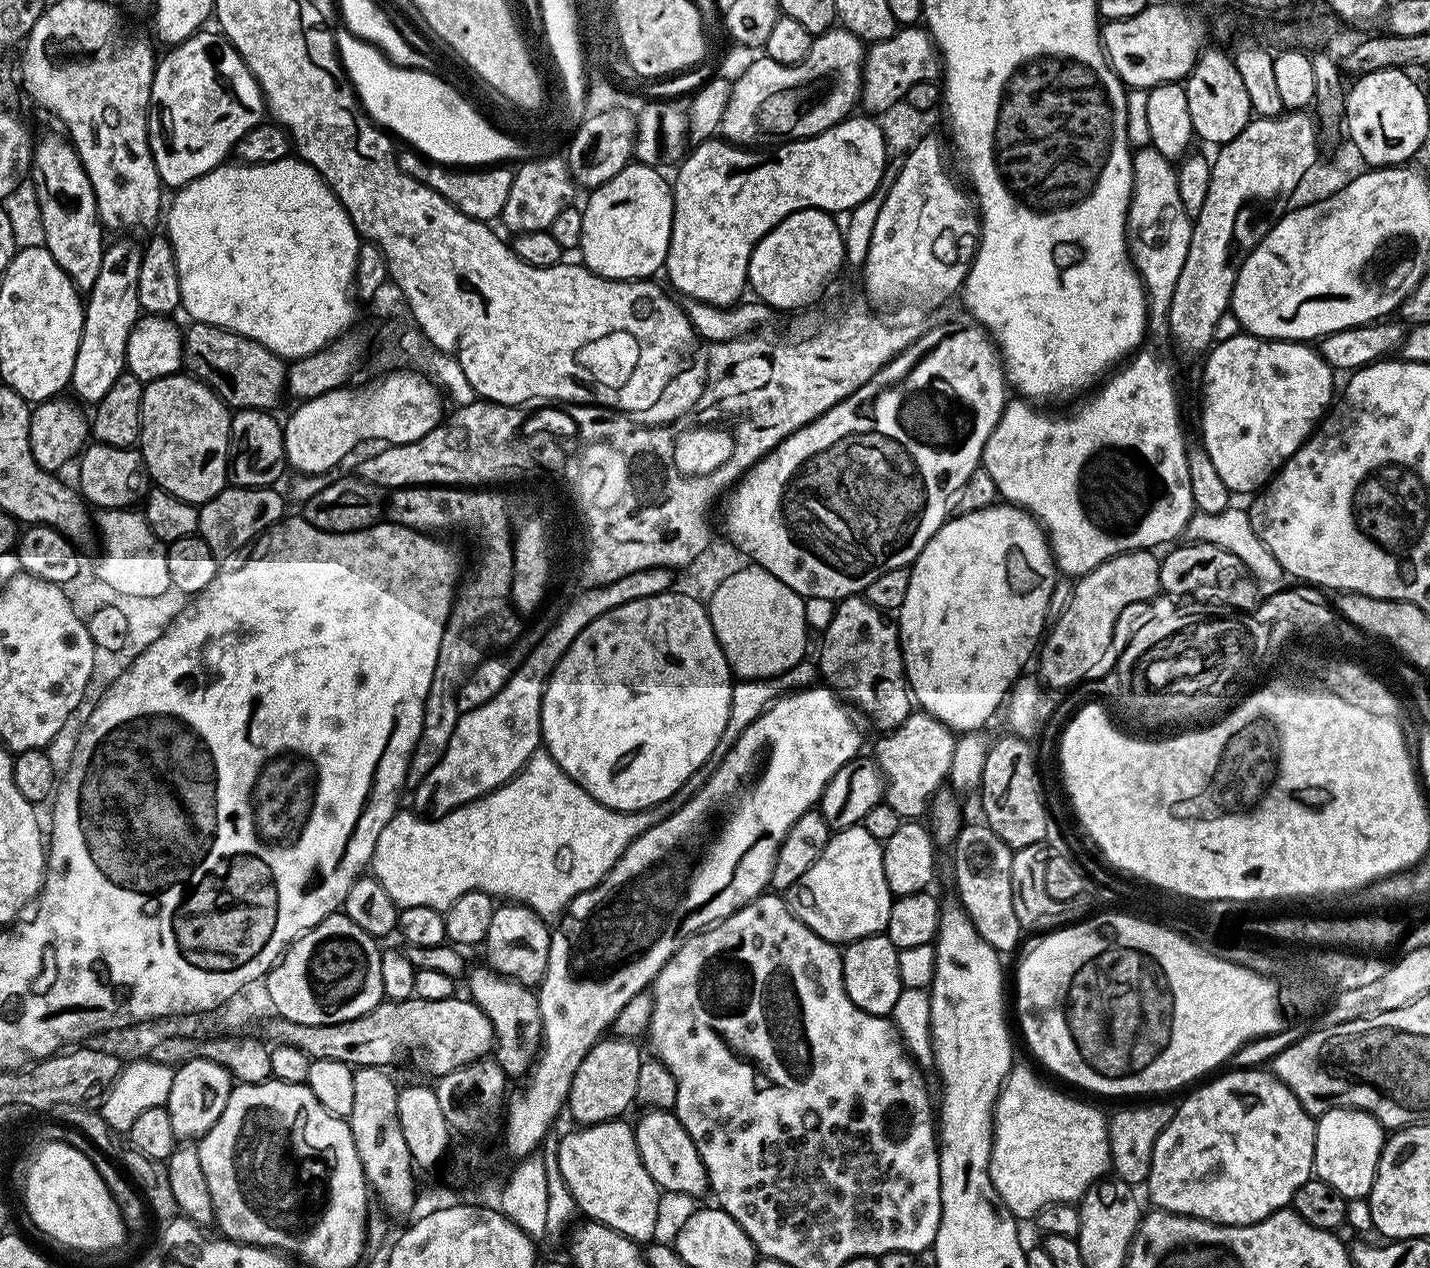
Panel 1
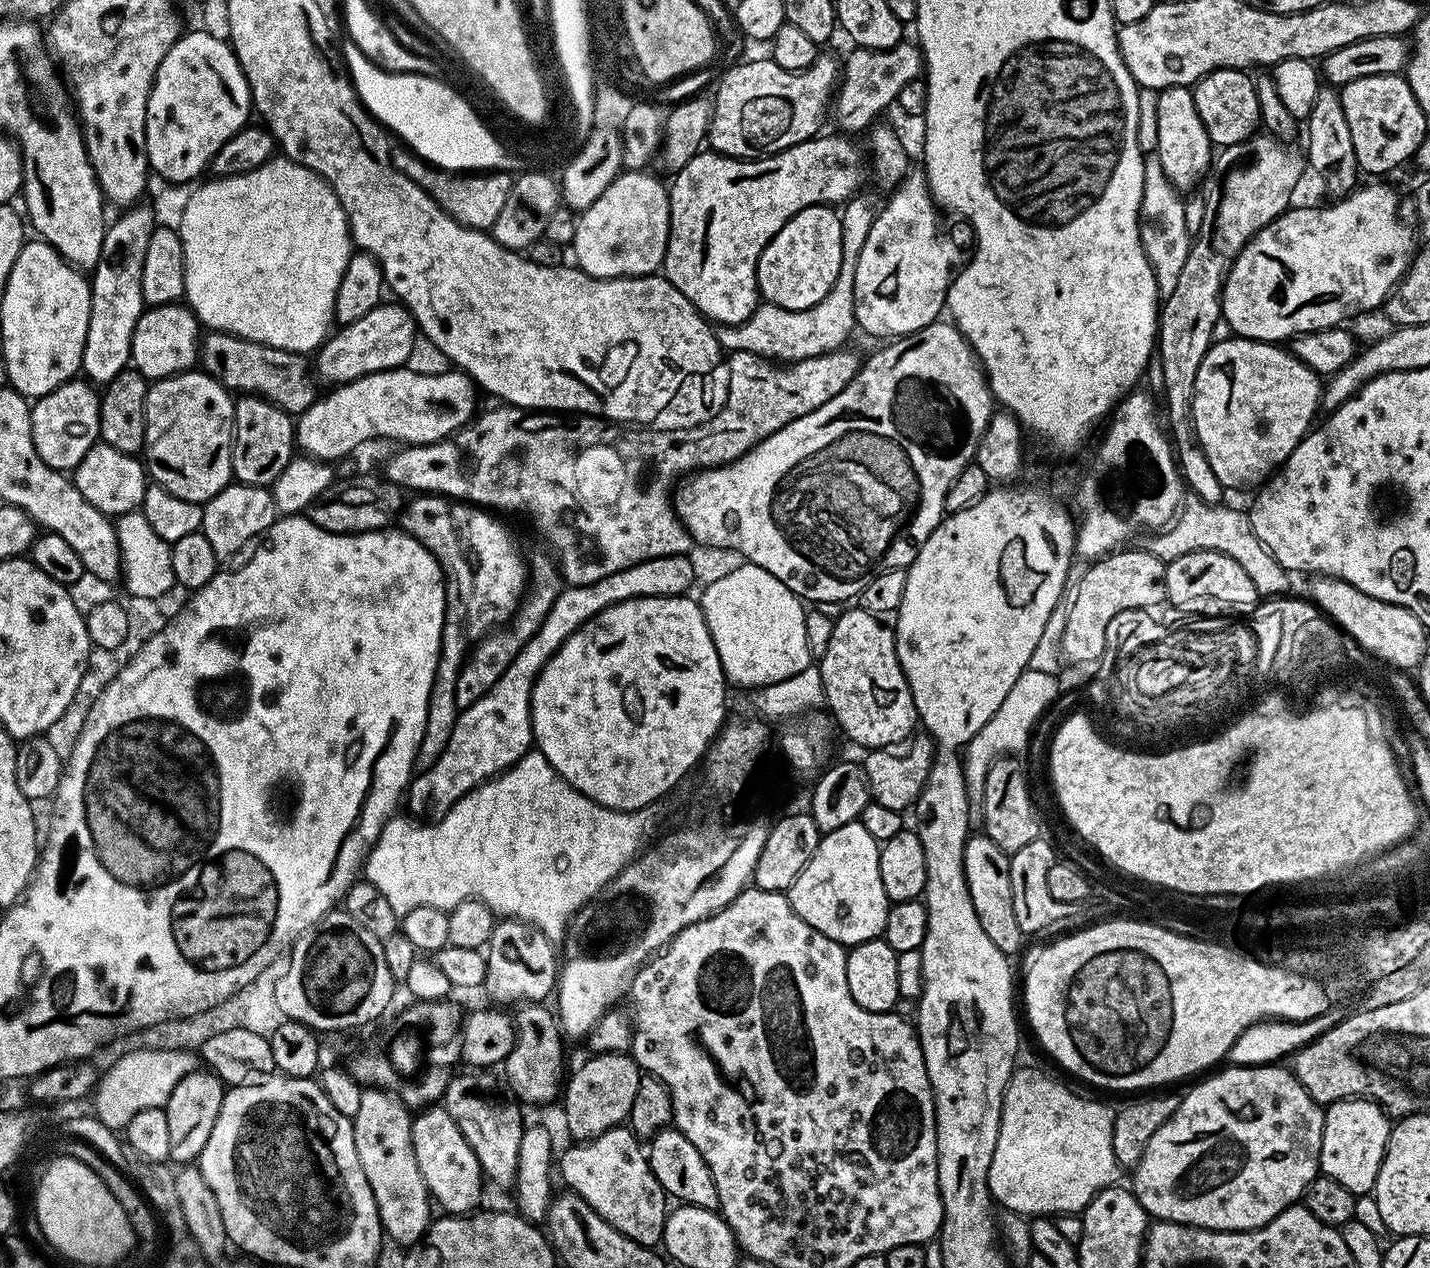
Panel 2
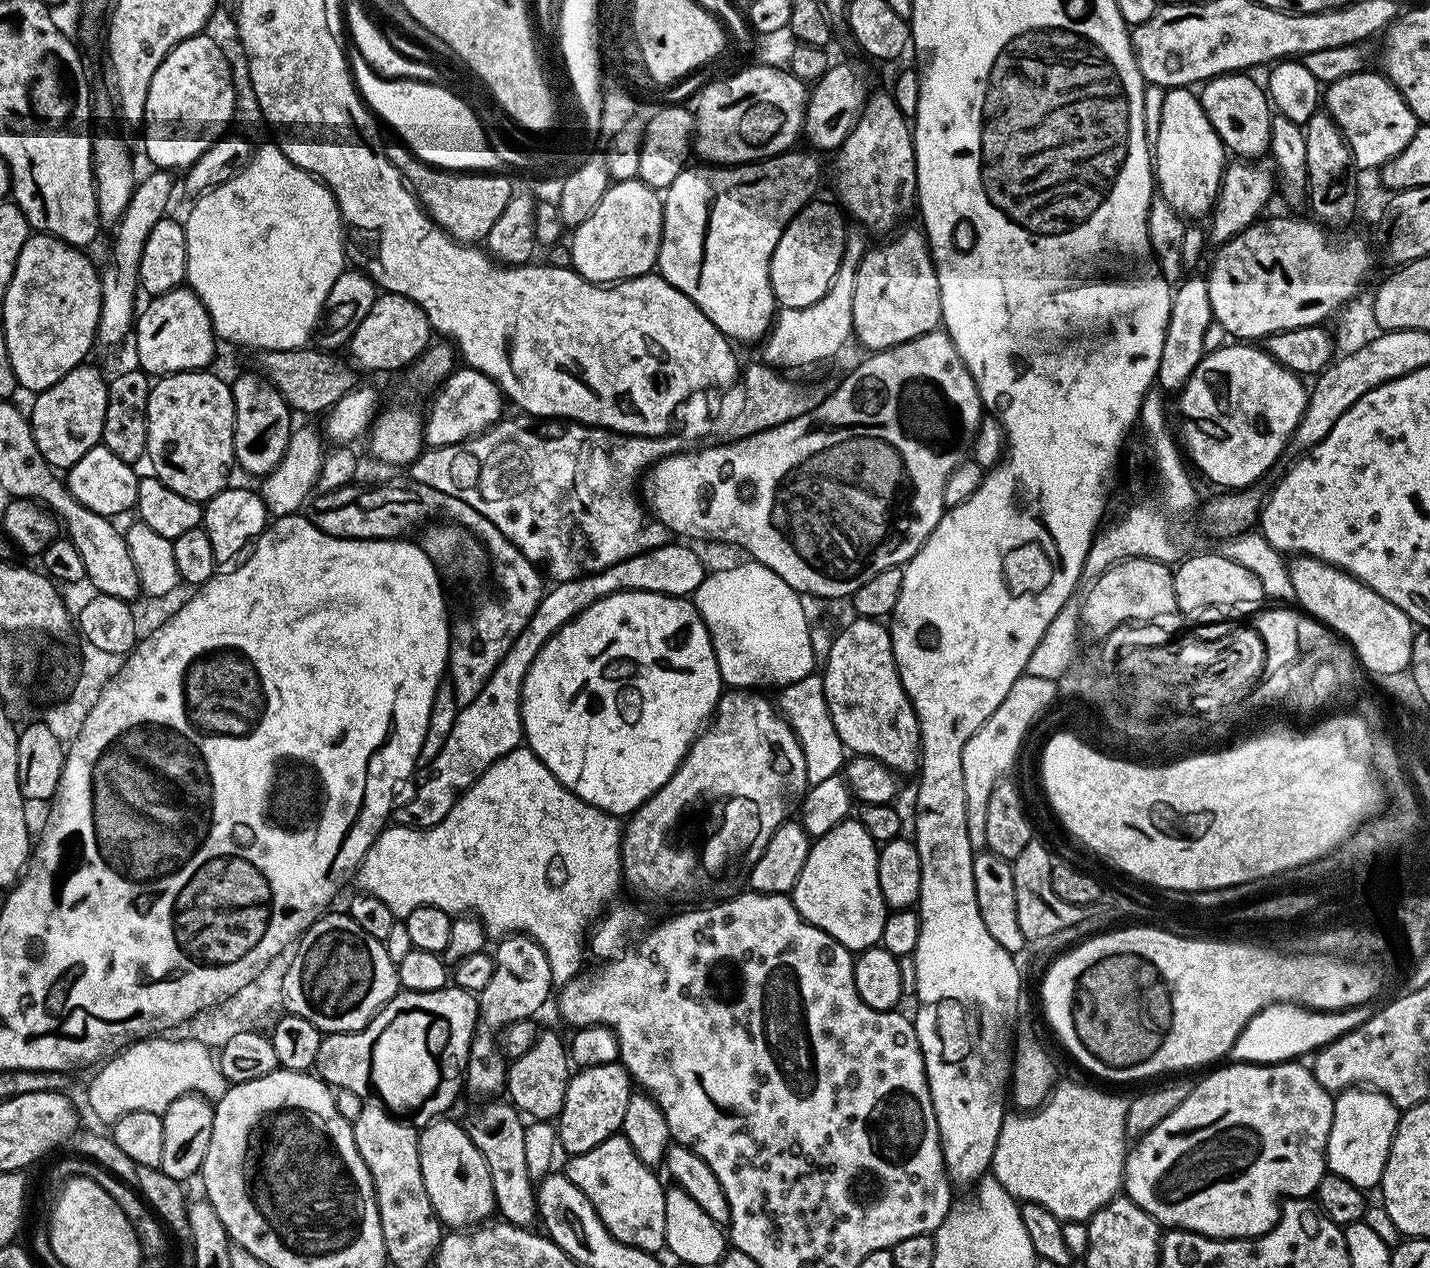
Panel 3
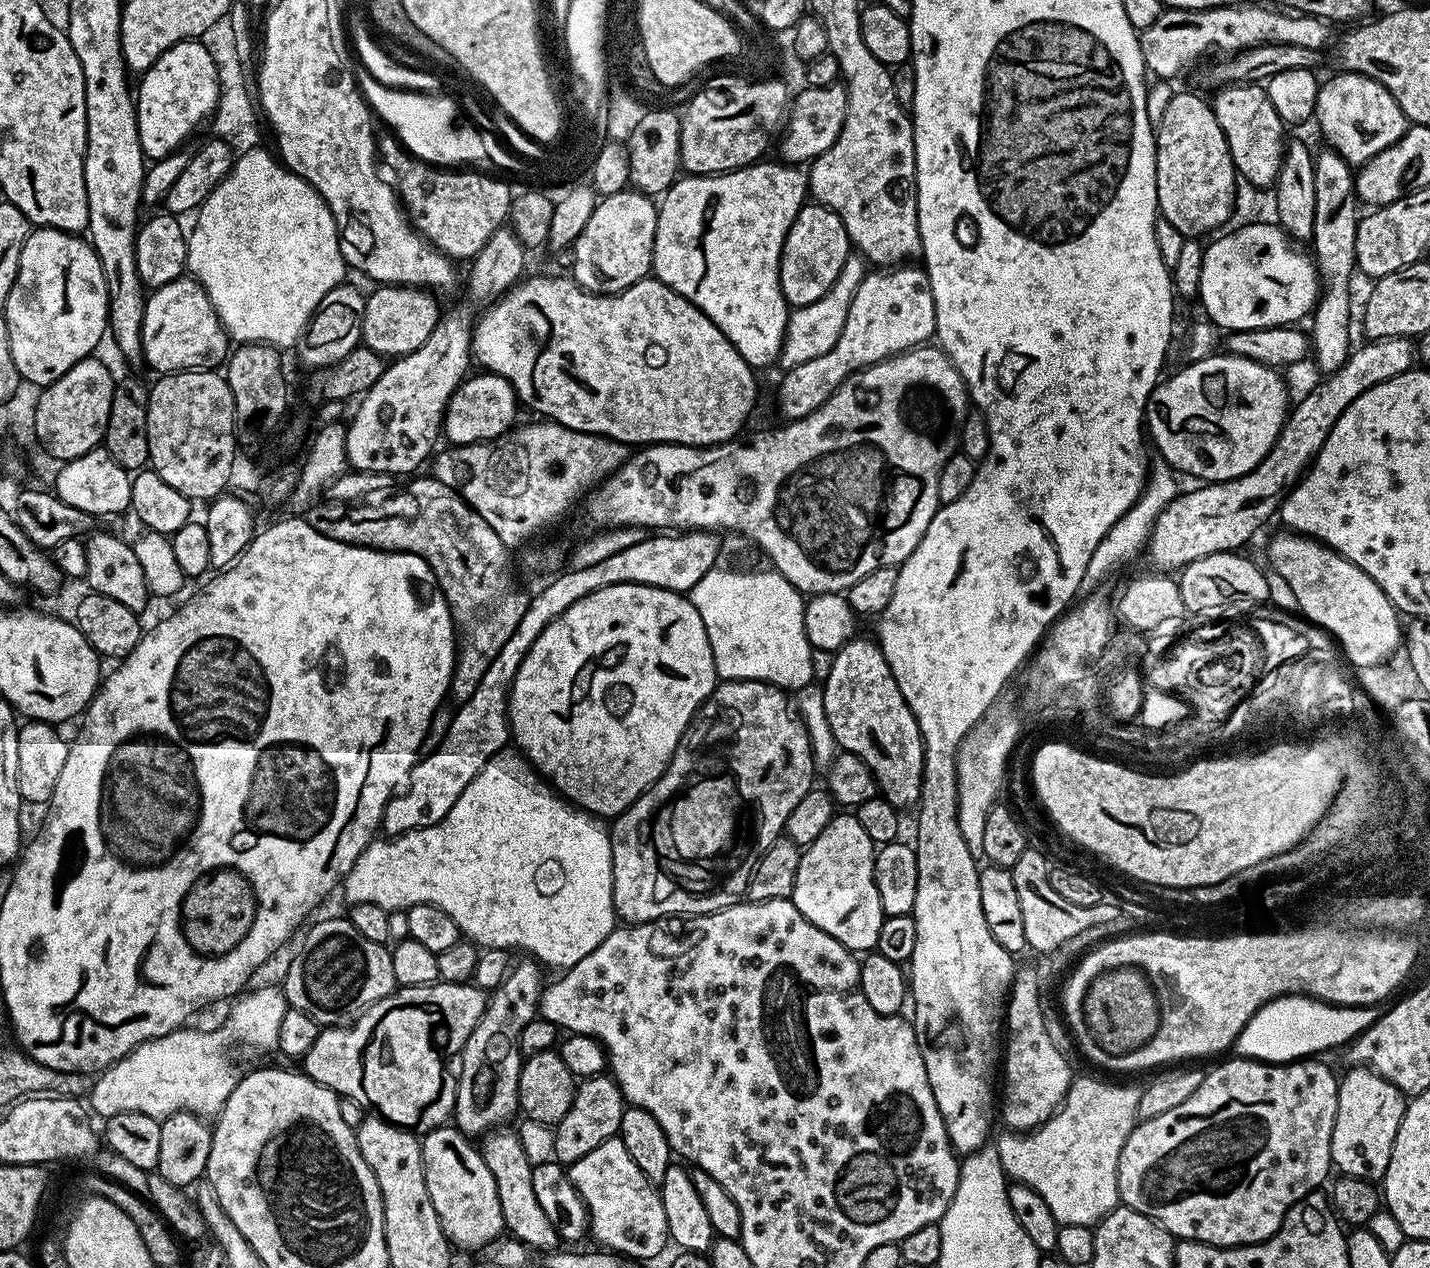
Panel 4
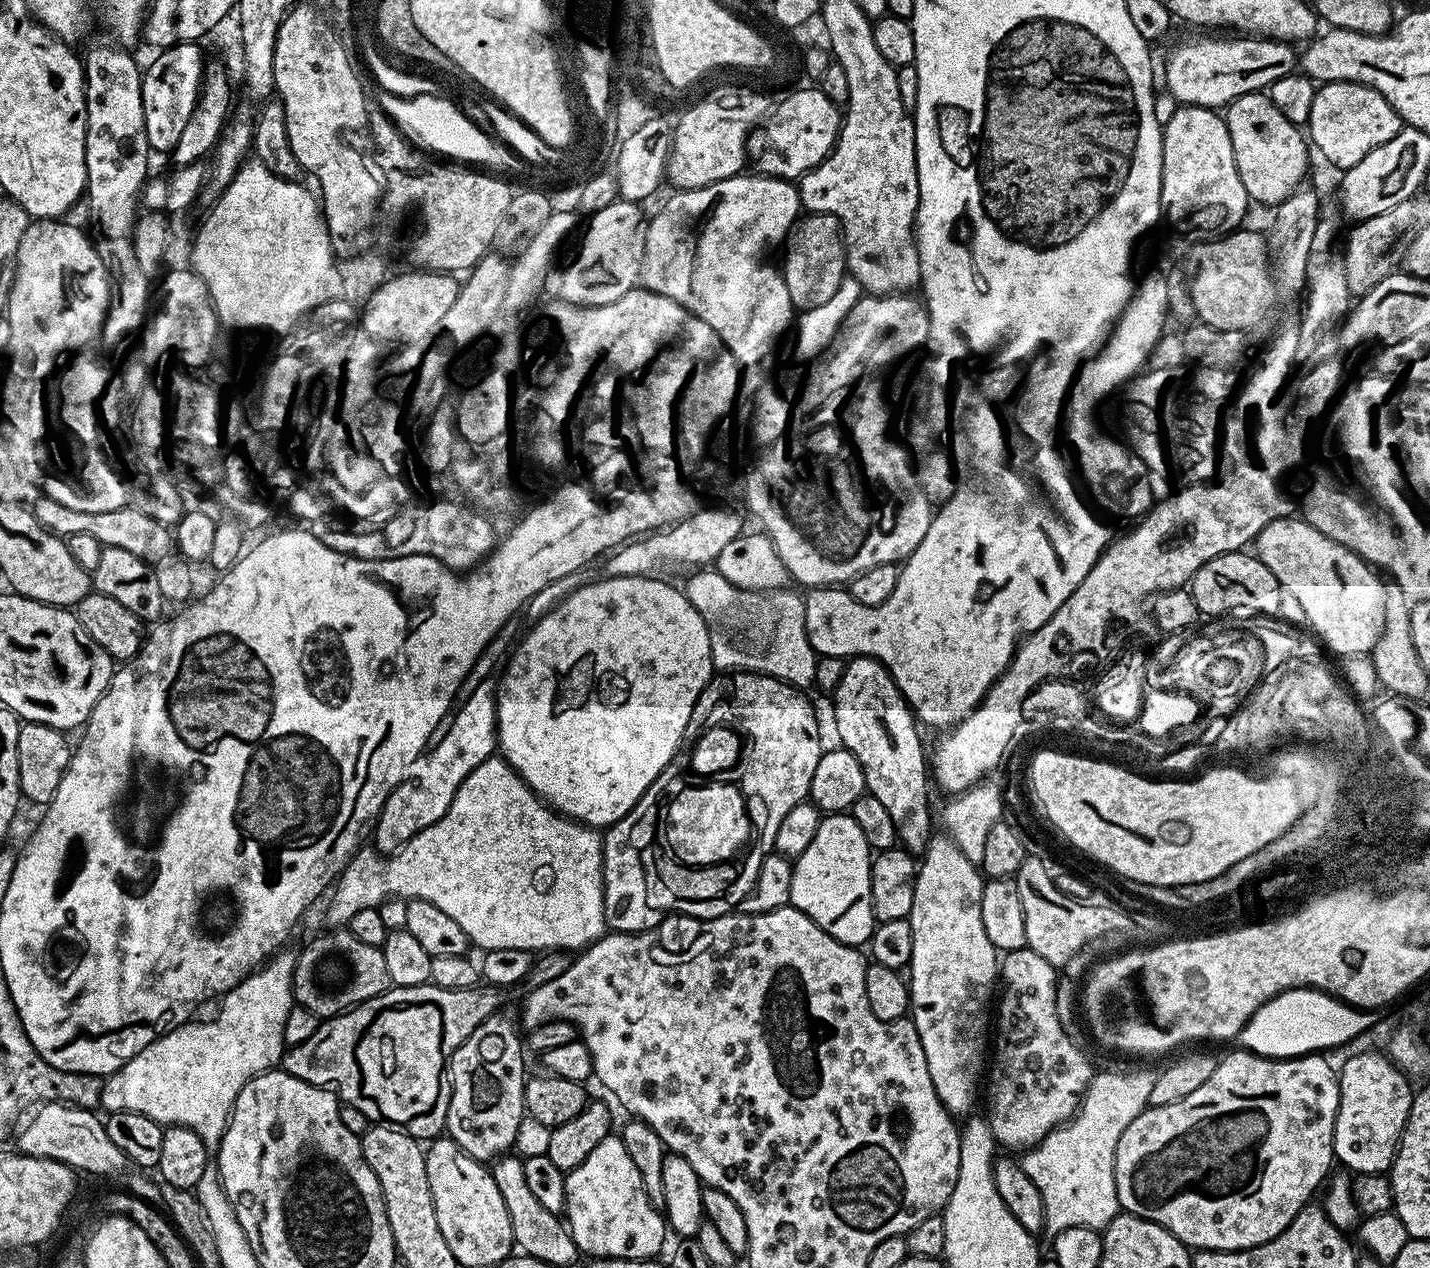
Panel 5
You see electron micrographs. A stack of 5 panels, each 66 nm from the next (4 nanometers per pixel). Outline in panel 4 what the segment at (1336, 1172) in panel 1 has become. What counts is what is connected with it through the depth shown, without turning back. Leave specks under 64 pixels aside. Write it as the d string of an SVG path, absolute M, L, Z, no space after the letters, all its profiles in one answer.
M1352 1066L1338 1080L1338 1114L1334 1118L1332 1163L1345 1176L1357 1176L1373 1182L1383 1181L1394 1138L1404 1117L1405 1093L1386 1082L1367 1066Z

